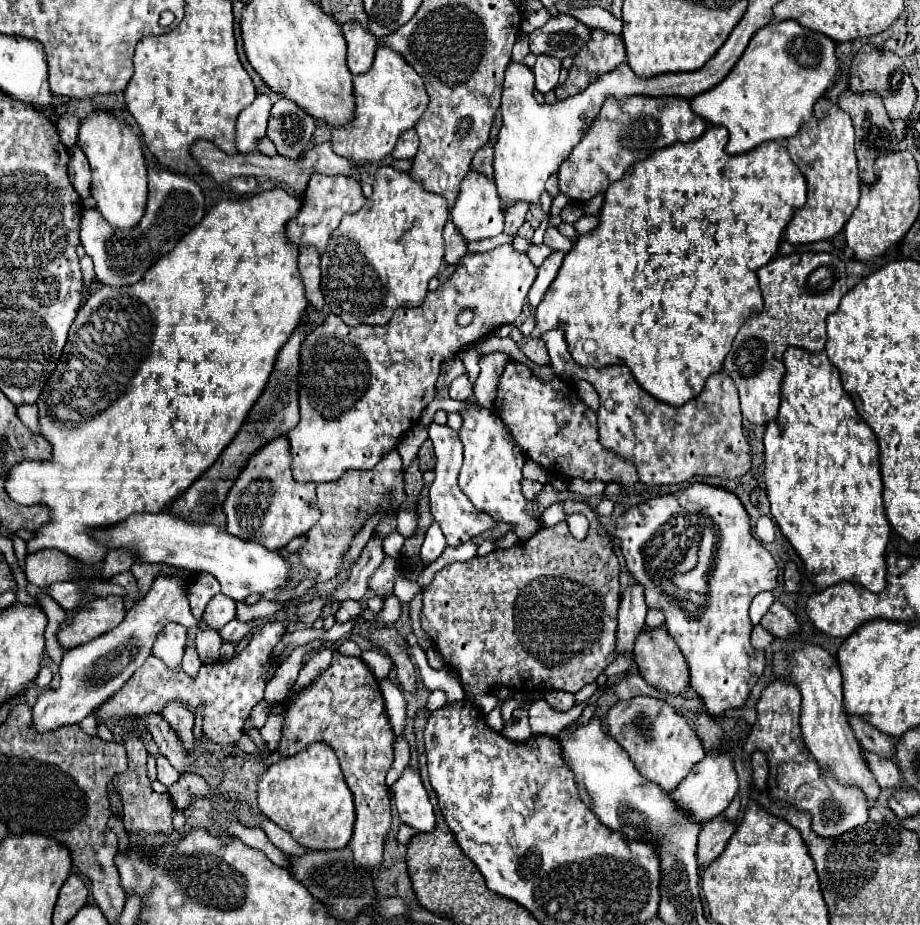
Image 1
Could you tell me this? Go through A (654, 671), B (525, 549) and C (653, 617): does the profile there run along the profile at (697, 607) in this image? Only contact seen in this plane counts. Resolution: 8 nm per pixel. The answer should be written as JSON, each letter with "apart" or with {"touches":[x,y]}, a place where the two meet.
{"A":{"touches":[681,652]},"B":{"touches":[609,537]},"C":{"touches":[659,611]}}

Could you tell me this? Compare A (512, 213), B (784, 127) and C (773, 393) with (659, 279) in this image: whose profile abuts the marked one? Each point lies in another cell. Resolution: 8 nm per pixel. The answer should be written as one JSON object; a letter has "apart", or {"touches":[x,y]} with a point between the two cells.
{"A":"apart","B":{"touches":[744,152]},"C":{"touches":[754,314]}}

